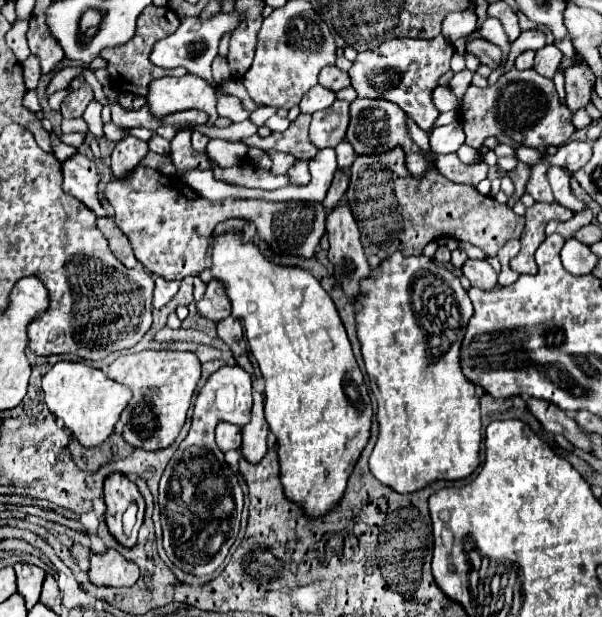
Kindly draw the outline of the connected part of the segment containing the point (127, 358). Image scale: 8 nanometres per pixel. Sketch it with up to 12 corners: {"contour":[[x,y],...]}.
{"contour":[[143,350],[109,364],[131,404],[123,438],[169,446],[185,424],[201,362]]}

